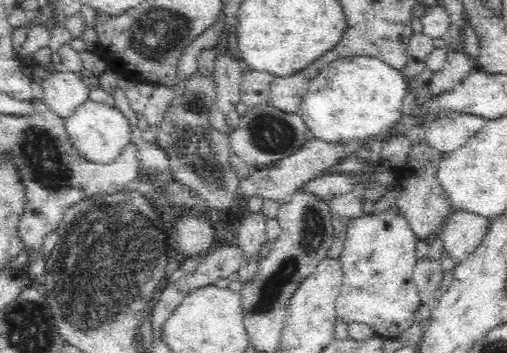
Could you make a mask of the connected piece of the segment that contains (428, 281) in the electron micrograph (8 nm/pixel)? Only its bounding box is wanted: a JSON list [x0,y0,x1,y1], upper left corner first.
[413,258,442,306]

